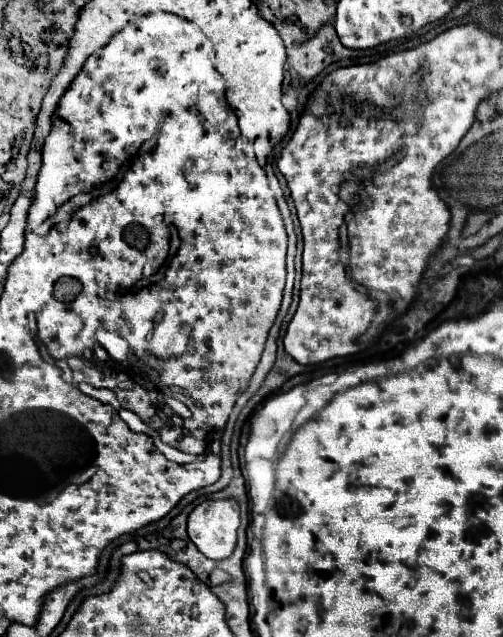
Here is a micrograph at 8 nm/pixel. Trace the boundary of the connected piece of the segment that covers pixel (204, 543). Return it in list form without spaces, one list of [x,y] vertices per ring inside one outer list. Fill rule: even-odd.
[[[212,499],[200,503],[188,515],[188,537],[200,549],[200,553],[204,553],[212,561],[220,561],[234,551],[238,525],[240,525],[240,515],[238,515],[238,503],[234,499],[222,499],[222,501]]]

